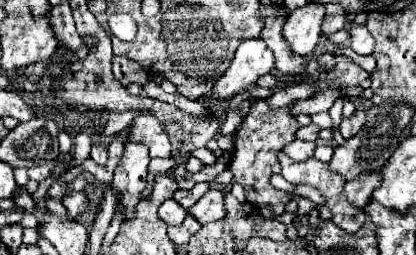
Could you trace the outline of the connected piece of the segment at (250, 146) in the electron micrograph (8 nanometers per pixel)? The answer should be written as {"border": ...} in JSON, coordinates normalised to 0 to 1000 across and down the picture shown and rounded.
{"border":[[[615,396],[601,420],[601,443],[587,459],[582,490],[563,522],[563,584],[558,584],[558,624],[548,663],[563,686],[563,718],[582,725],[591,741],[591,780],[606,804],[668,804],[668,796],[692,796],[707,765],[745,780],[760,804],[779,804],[784,773],[774,773],[760,741],[740,725],[712,725],[702,757],[668,749],[654,733],[649,694],[654,694],[654,647],[663,639],[663,608],[673,584],[683,584],[692,561],[712,545],[712,514],[721,506],[712,451],[697,443],[702,412],[678,420],[678,427],[654,427],[639,396]]]}

